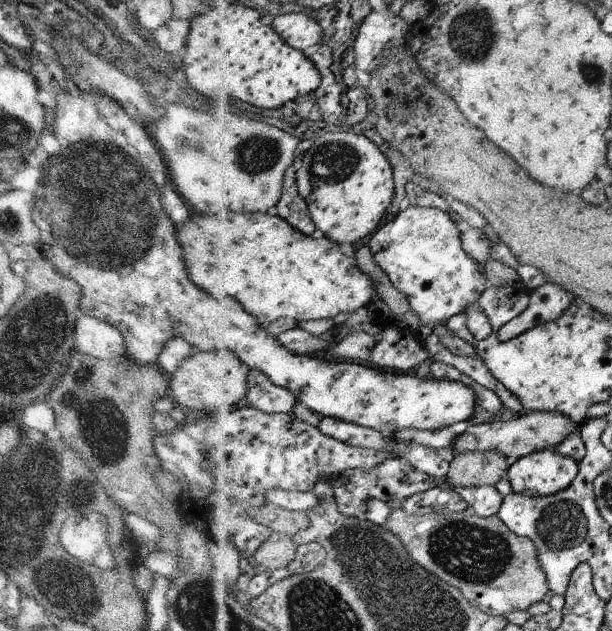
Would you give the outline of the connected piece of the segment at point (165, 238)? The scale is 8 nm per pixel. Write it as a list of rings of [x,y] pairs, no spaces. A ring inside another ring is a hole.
[[[71,87],[71,90],[64,93],[57,93],[56,106],[53,108],[55,112],[55,121],[52,126],[52,131],[59,141],[59,147],[61,147],[61,157],[50,157],[45,163],[45,169],[43,169],[43,177],[40,178],[37,191],[34,193],[36,197],[36,205],[33,212],[33,221],[35,225],[40,229],[40,247],[42,252],[47,256],[50,261],[53,261],[53,265],[57,265],[57,271],[63,275],[63,277],[69,277],[73,281],[77,281],[77,284],[81,287],[81,301],[79,302],[79,309],[82,314],[86,314],[96,319],[101,319],[110,325],[113,325],[122,335],[126,342],[126,356],[135,363],[156,365],[157,357],[163,349],[163,345],[175,337],[175,335],[181,335],[185,341],[187,341],[198,352],[211,352],[219,350],[230,350],[239,355],[239,358],[246,364],[249,369],[259,369],[263,373],[267,373],[267,376],[277,386],[289,389],[293,393],[297,393],[300,401],[305,402],[309,408],[317,415],[322,417],[333,417],[333,419],[341,419],[341,421],[347,421],[347,423],[355,423],[355,425],[361,425],[363,427],[369,427],[369,429],[375,429],[387,437],[399,434],[401,431],[407,431],[407,429],[419,429],[419,430],[437,430],[446,429],[456,425],[457,423],[465,422],[473,417],[473,414],[477,411],[475,409],[475,395],[471,387],[461,383],[459,381],[441,381],[436,378],[421,379],[416,377],[415,373],[405,374],[401,373],[385,373],[381,369],[374,368],[366,363],[342,363],[342,361],[334,360],[330,362],[328,359],[324,359],[320,356],[311,357],[309,355],[300,356],[297,353],[293,353],[291,349],[287,349],[281,341],[279,336],[269,336],[269,333],[265,331],[265,328],[259,323],[259,319],[252,315],[245,309],[245,307],[235,301],[235,299],[213,299],[209,297],[205,291],[197,289],[189,279],[187,279],[187,273],[185,273],[185,265],[183,265],[183,253],[181,253],[181,247],[175,239],[175,231],[173,231],[173,222],[170,217],[167,217],[165,209],[161,203],[161,195],[163,195],[163,188],[167,185],[169,179],[167,175],[167,167],[165,160],[157,150],[157,146],[151,137],[146,133],[146,130],[141,127],[137,121],[133,121],[129,114],[117,103],[113,101],[113,97],[109,95],[103,95],[99,91],[91,91],[91,93],[85,93],[75,87]]]

